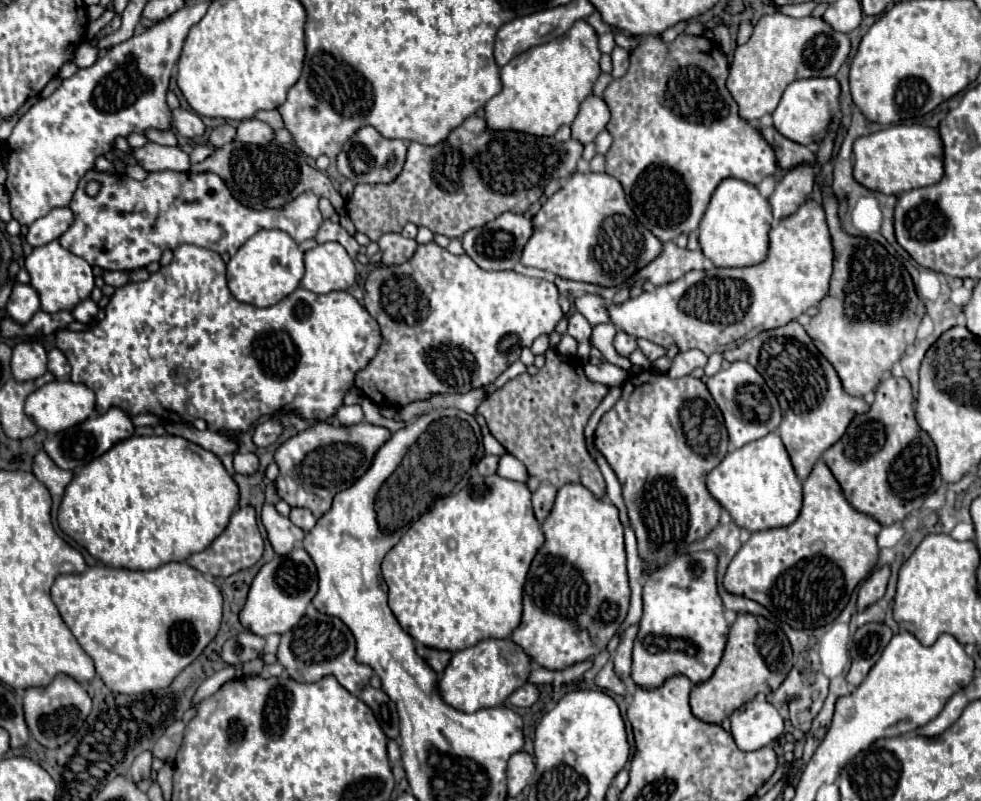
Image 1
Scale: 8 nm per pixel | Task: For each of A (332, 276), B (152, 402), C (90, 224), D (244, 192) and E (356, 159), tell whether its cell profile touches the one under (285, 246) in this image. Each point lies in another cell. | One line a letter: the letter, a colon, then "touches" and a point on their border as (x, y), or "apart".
A: touches (304, 269)
B: touches (253, 303)
C: touches (266, 229)
D: apart
E: apart

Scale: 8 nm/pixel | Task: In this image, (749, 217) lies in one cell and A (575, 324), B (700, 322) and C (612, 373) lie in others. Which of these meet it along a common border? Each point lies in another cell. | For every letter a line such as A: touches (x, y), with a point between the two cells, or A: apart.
A: apart
B: touches (756, 263)
C: apart

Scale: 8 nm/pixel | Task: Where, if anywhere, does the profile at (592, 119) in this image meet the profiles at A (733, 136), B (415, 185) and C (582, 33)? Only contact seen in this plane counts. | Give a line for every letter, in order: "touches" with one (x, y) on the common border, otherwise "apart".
A: touches (608, 110)
B: touches (577, 140)
C: touches (579, 108)

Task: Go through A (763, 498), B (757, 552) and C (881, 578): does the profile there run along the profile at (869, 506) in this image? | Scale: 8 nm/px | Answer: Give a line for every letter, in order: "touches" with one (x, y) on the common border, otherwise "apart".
A: apart
B: touches (845, 496)
C: apart

